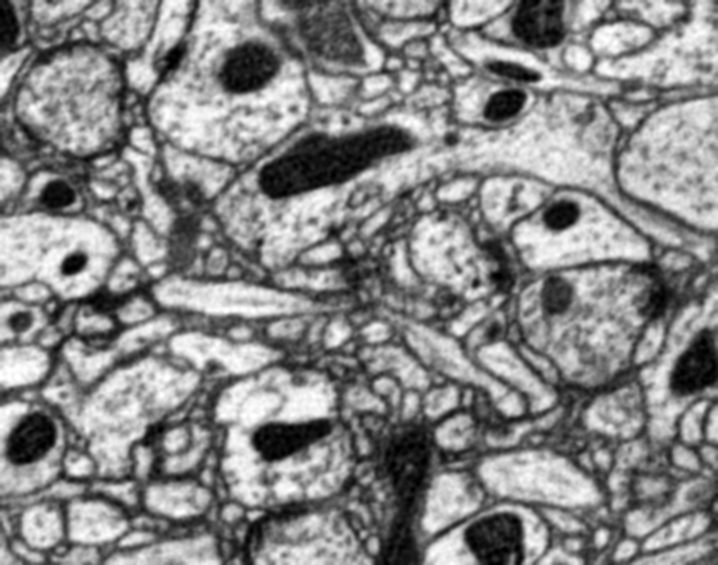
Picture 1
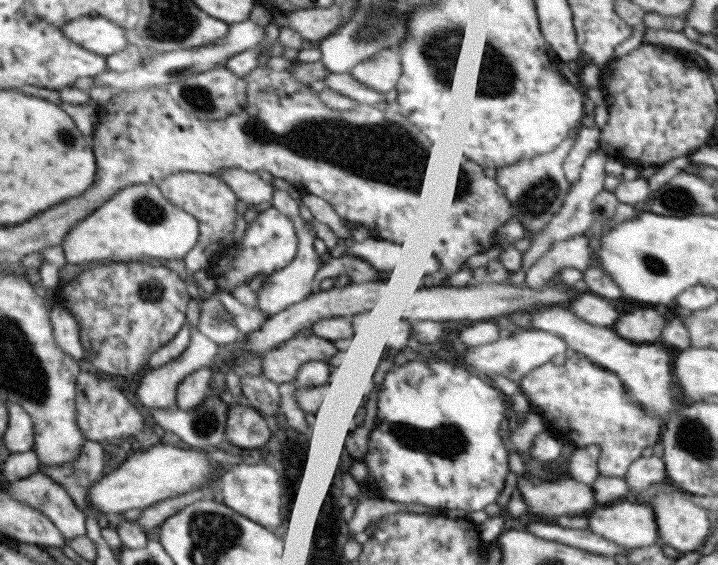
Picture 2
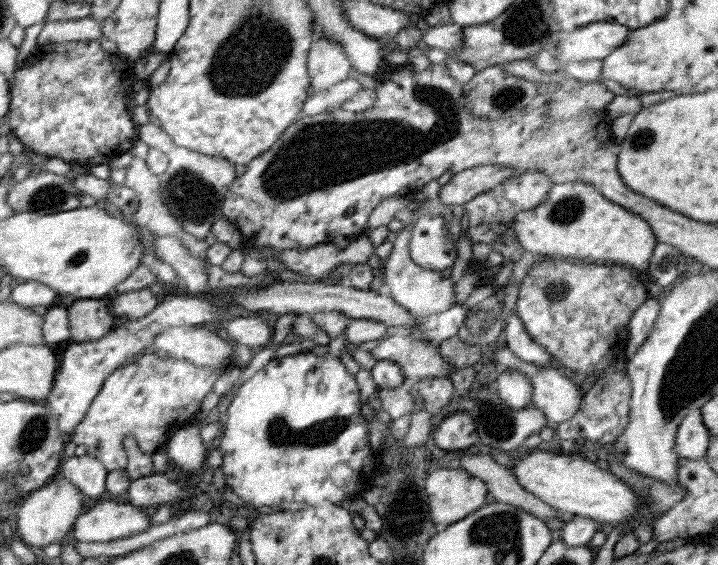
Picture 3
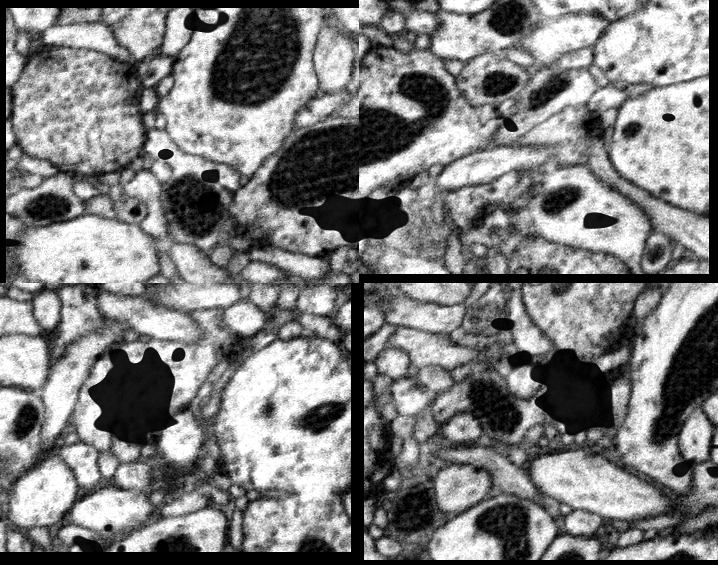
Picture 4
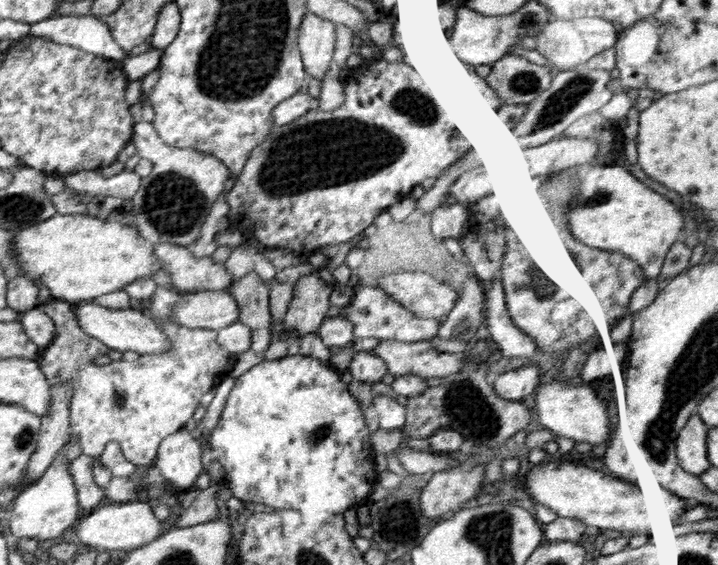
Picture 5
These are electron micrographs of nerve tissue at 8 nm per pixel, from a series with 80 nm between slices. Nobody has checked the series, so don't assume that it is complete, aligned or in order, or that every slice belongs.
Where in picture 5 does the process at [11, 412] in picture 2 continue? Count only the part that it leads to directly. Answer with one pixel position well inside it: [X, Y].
[692, 448]

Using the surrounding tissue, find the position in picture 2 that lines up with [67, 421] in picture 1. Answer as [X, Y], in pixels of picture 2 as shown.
[661, 424]

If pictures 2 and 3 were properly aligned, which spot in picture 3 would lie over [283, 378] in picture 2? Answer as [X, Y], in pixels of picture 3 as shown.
[415, 384]

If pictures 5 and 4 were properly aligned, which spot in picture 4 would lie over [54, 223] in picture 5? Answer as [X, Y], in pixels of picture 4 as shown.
[78, 223]

